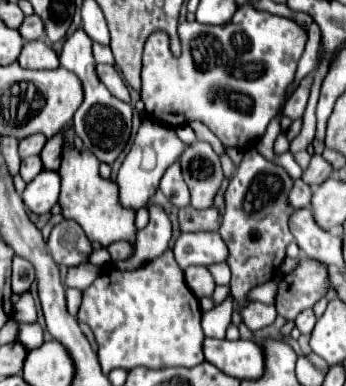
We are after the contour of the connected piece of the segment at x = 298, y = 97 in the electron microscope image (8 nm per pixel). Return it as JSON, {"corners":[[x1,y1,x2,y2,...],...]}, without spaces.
{"corners":[[309,74,307,78,303,78,303,82,295,88,295,92,291,94,291,98,287,100,285,110,283,110,283,116,291,118,291,120,299,120,303,116,305,106,307,106,307,98,309,98,311,82,313,82,313,74]]}

